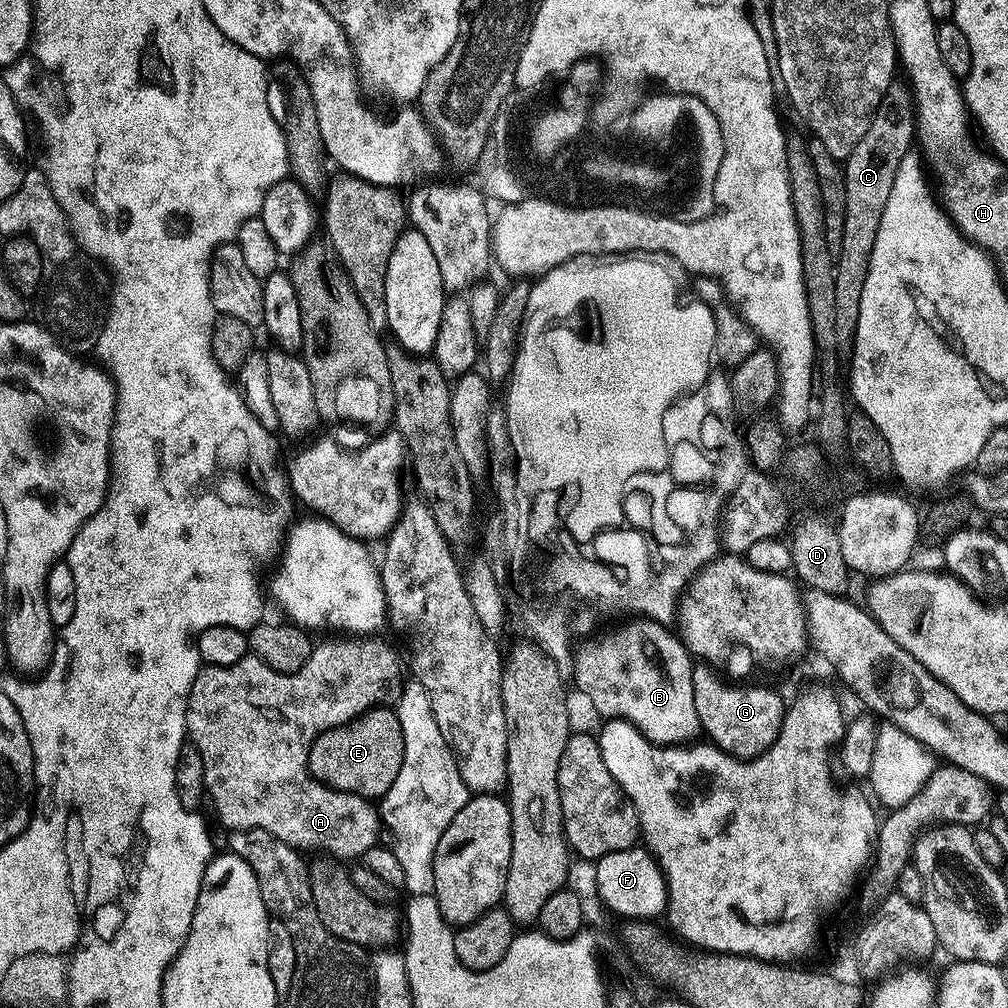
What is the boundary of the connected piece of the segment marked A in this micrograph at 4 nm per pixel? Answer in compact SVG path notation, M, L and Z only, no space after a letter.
M368 638L363 642L356 642L360 644L320 644L317 643L315 647L312 649L312 653L310 654L310 658L306 662L306 666L302 666L302 670L298 670L297 672L276 672L270 666L266 666L263 662L258 659L257 656L253 656L251 654L244 656L238 662L234 662L234 666L204 666L201 667L200 672L194 678L194 686L190 690L190 694L188 695L188 705L186 706L186 710L184 713L186 714L186 736L187 739L191 742L192 745L198 750L198 754L202 754L202 766L204 767L204 786L206 789L207 799L212 800L212 804L216 807L216 816L221 820L222 823L225 824L225 829L231 830L233 832L237 832L238 830L250 830L251 828L261 828L262 830L266 830L270 833L274 838L278 838L282 842L286 842L287 844L291 844L293 848L297 850L305 850L304 848L320 848L316 850L323 850L325 853L331 854L345 862L352 862L352 859L363 857L363 854L366 850L370 850L371 848L377 847L378 840L376 840L376 835L381 834L382 832L382 823L381 819L378 815L377 809L374 807L373 801L366 800L362 796L355 796L354 794L350 794L349 792L340 792L337 788L329 788L328 785L323 784L320 780L315 780L313 778L311 772L308 771L308 755L310 754L310 746L312 743L316 741L316 737L320 735L321 731L325 728L333 728L334 726L338 726L339 724L345 724L347 720L353 720L354 717L360 716L362 713L368 711L370 708L374 708L380 705L388 706L393 703L400 694L402 687L402 679L400 680L400 664L396 661L396 656L391 652L390 649L387 648L386 645L376 641L376 638Z

